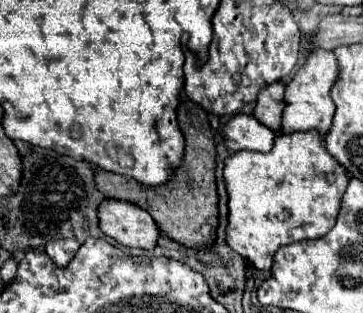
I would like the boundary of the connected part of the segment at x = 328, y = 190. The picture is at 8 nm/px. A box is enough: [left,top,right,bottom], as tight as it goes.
[224,132,346,270]

